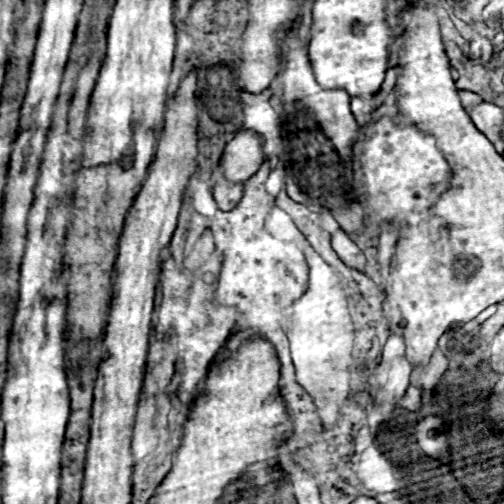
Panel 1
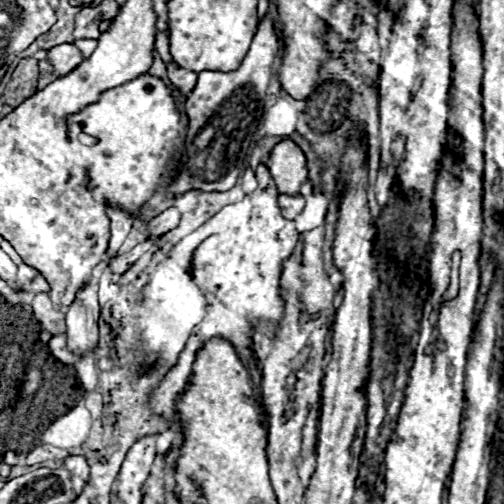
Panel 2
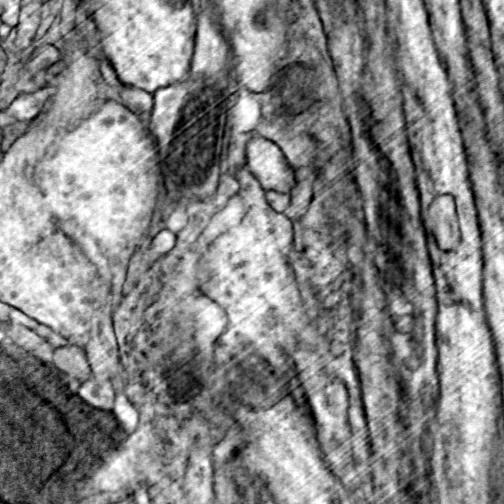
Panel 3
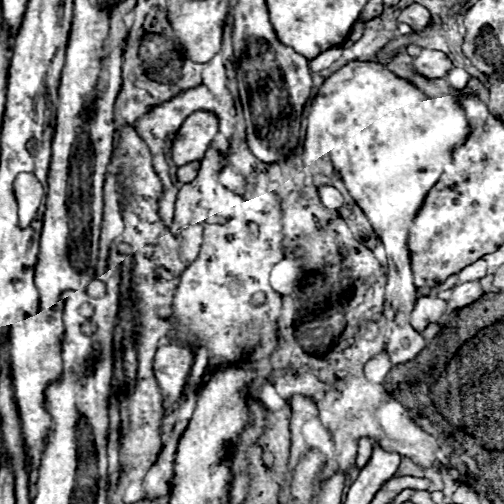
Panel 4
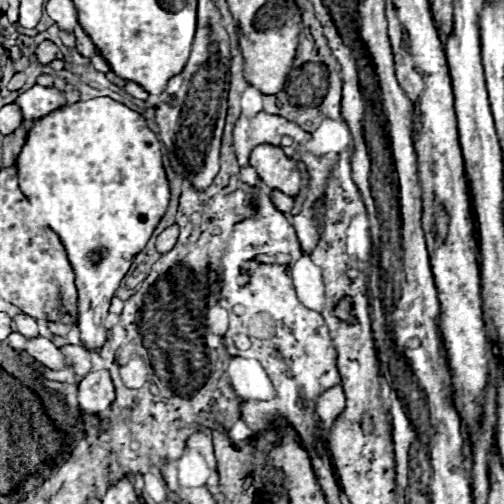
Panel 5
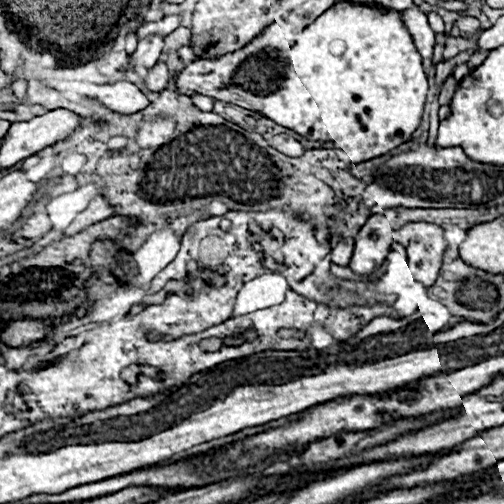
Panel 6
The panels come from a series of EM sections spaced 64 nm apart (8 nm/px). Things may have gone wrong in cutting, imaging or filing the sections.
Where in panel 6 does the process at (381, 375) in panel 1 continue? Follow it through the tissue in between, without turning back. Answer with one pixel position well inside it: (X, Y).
(352, 86)

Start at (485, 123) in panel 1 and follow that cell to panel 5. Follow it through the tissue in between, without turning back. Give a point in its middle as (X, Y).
(38, 101)

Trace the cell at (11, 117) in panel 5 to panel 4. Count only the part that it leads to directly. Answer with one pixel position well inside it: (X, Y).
(458, 79)

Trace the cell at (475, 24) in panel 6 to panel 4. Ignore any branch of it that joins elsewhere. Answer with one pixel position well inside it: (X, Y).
(417, 16)

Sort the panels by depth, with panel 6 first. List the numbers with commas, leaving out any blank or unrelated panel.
6, 5, 4, 3, 2, 1

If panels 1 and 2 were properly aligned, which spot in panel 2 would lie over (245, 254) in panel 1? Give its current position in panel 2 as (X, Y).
(257, 256)

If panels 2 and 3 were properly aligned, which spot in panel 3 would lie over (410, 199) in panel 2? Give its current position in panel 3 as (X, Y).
(390, 159)

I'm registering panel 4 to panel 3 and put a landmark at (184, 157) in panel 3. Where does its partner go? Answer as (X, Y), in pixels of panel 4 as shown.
(281, 123)

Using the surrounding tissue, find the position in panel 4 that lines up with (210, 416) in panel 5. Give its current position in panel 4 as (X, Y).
(292, 373)

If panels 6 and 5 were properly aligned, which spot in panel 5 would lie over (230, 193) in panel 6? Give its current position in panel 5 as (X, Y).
(206, 301)

